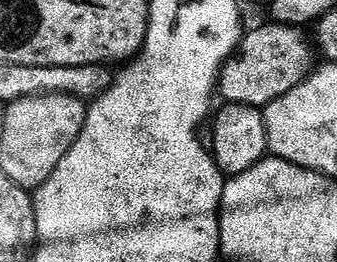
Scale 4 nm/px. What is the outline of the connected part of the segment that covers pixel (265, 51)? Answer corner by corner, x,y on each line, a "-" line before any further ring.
270,22
244,36
238,55
224,64
220,72
219,93
228,104
265,109
306,80
312,69
313,55
306,37
294,24

